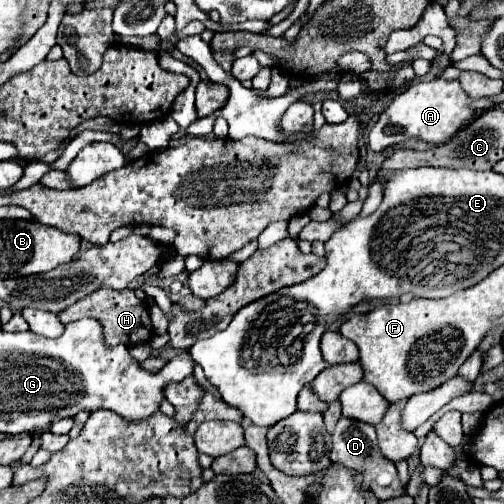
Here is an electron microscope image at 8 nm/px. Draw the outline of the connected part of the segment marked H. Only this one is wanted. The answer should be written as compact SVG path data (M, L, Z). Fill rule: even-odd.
M106 287L106 291L94 291L94 293L86 295L86 299L80 299L72 307L66 307L64 311L60 311L58 317L60 317L62 323L70 323L70 321L76 321L76 319L82 319L82 317L98 319L104 327L106 343L110 343L110 345L124 343L124 345L132 347L136 343L152 339L152 335L154 335L150 315L148 315L148 305L146 305L146 301L142 301L134 295L134 289L114 291L112 287Z

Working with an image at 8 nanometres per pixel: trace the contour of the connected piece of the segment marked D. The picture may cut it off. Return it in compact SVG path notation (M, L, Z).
M340 417L336 423L336 429L332 433L332 451L330 451L330 459L344 465L344 467L352 467L352 469L362 469L364 471L364 483L368 485L368 489L378 497L378 499L392 499L404 493L396 467L394 463L386 461L380 451L378 451L378 443L376 443L376 433L374 427L370 423L362 423L358 419L350 419L350 417Z

